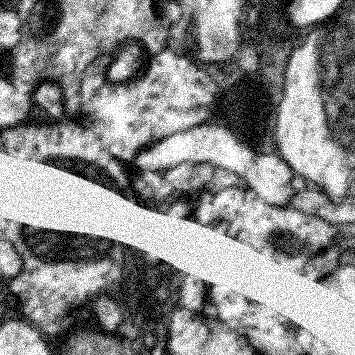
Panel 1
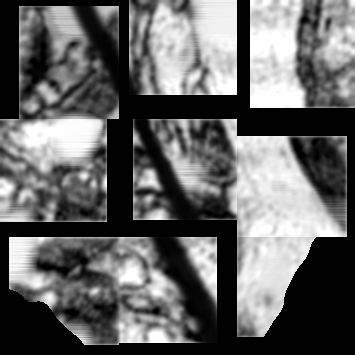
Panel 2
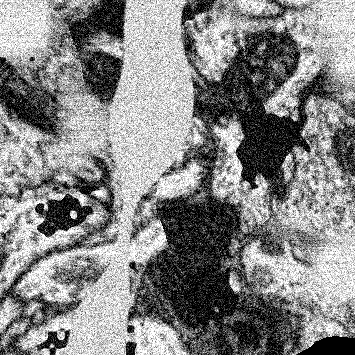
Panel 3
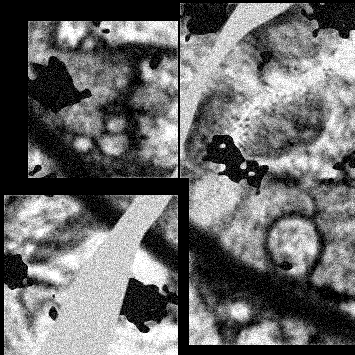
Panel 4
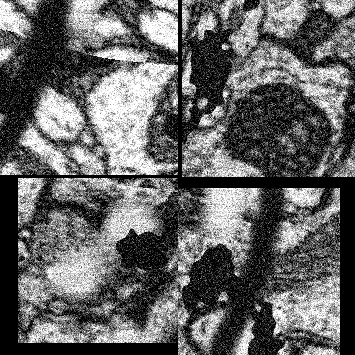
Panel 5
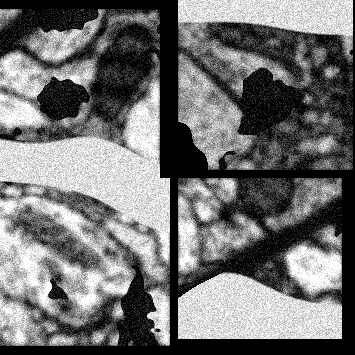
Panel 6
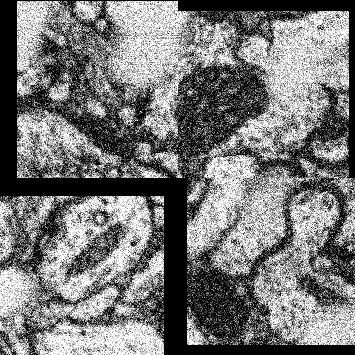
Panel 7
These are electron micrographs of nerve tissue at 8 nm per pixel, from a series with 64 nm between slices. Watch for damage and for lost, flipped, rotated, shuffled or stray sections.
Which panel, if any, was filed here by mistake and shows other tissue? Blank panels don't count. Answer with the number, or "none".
2

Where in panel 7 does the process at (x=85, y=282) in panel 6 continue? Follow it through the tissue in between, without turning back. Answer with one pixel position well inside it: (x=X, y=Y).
(x=83, y=259)

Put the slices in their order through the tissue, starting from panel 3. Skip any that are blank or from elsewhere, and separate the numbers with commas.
3, 1, 5, 4, 7, 6

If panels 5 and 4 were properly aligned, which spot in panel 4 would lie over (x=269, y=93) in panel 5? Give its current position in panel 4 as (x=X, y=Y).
(x=318, y=120)

